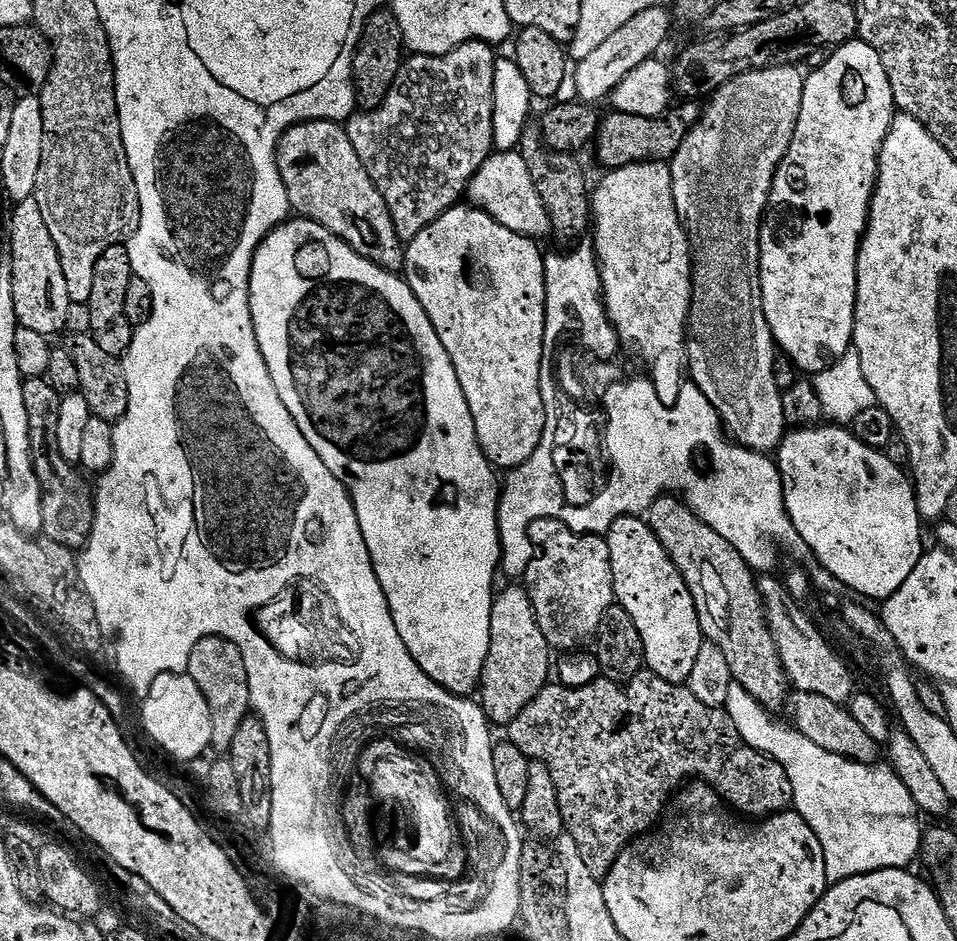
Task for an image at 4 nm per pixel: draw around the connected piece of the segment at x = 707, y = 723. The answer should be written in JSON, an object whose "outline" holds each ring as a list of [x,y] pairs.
{"outline":[[[647,670],[639,672],[625,685],[615,684],[613,680],[603,678],[590,682],[581,688],[567,688],[562,683],[549,682],[536,695],[534,702],[530,702],[530,706],[526,706],[526,710],[522,710],[522,714],[518,714],[518,718],[514,718],[514,722],[507,725],[506,732],[508,732],[507,743],[518,746],[518,750],[522,750],[522,754],[526,754],[529,761],[540,760],[549,767],[550,777],[553,778],[554,785],[557,786],[558,805],[561,807],[566,834],[570,838],[574,838],[574,842],[578,842],[578,854],[582,854],[582,859],[586,861],[586,867],[589,868],[590,874],[601,878],[607,876],[608,871],[614,866],[614,862],[622,854],[622,850],[627,844],[657,827],[658,821],[665,815],[674,794],[689,782],[708,784],[729,809],[735,810],[744,818],[777,816],[780,812],[787,812],[793,807],[794,786],[790,786],[790,778],[784,767],[774,757],[754,750],[754,746],[747,744],[742,738],[742,734],[738,734],[734,722],[730,722],[728,712],[725,712],[723,708],[706,706],[706,702],[698,702],[698,698],[694,698],[694,694],[687,686],[671,684],[666,682],[666,678],[658,678]]]}

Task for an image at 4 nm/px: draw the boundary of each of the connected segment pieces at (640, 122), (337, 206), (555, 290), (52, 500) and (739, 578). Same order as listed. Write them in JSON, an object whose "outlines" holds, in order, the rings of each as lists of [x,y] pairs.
{"outlines":[[[[684,102],[677,112],[672,110],[663,116],[635,116],[615,110],[609,113],[609,116],[605,115],[601,119],[594,141],[596,156],[600,159],[601,169],[604,170],[631,164],[671,161],[682,142],[692,132],[692,127],[700,121],[702,108],[699,103]]],[[[308,120],[305,124],[295,124],[284,133],[280,145],[276,147],[276,165],[286,186],[292,212],[297,217],[318,222],[330,230],[330,234],[350,245],[359,256],[385,268],[387,272],[399,273],[403,269],[405,245],[398,238],[386,202],[378,186],[374,186],[370,174],[366,174],[362,158],[358,158],[358,150],[354,150],[354,142],[350,142],[347,127],[343,123]]],[[[581,243],[571,250],[545,255],[544,281],[546,282],[545,345],[559,338],[563,332],[573,332],[583,347],[594,354],[614,354],[618,350],[616,327],[608,321],[600,286],[600,261],[591,243]]],[[[45,377],[25,379],[23,394],[29,415],[35,476],[39,478],[43,494],[43,535],[45,539],[56,541],[72,551],[79,551],[93,530],[95,495],[91,485],[84,480],[85,475],[75,465],[66,462],[58,450],[58,413],[62,397]]],[[[679,495],[659,496],[648,507],[646,519],[666,554],[670,554],[674,566],[678,566],[694,598],[704,639],[722,650],[733,681],[758,698],[764,708],[777,710],[783,704],[785,707],[790,696],[790,681],[784,673],[778,646],[768,629],[768,614],[764,611],[757,573],[752,571],[742,554],[738,554],[722,534],[706,526],[706,522],[702,522],[702,518],[698,518],[695,510]]]]}

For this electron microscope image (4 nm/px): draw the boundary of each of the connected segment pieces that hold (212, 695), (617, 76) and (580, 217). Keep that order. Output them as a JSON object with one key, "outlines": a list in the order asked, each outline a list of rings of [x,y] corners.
{"outlines":[[[[221,636],[202,638],[202,642],[198,642],[198,646],[194,646],[190,654],[187,675],[198,682],[198,690],[202,690],[206,706],[210,706],[212,748],[220,751],[217,753],[227,753],[234,742],[234,734],[238,734],[238,726],[242,726],[252,708],[246,662],[242,662],[238,646],[234,646],[234,642],[223,640]]],[[[661,6],[642,10],[642,14],[634,14],[634,18],[626,22],[626,26],[621,26],[615,34],[610,34],[610,38],[606,38],[606,42],[602,42],[598,50],[591,51],[585,60],[575,65],[574,80],[576,76],[576,92],[580,95],[577,97],[583,103],[599,105],[599,100],[603,96],[605,99],[612,89],[616,88],[618,82],[626,74],[630,74],[630,70],[636,70],[638,66],[642,66],[642,62],[653,59],[659,53],[656,51],[663,46],[668,31],[671,30],[672,24],[674,25],[673,17],[666,8]]],[[[529,126],[525,128],[520,138],[518,151],[530,170],[530,178],[534,178],[538,198],[546,206],[546,214],[550,218],[552,227],[551,235],[556,236],[560,246],[572,246],[581,239],[584,231],[589,231],[592,220],[592,201],[590,199],[590,184],[580,169],[580,164],[575,155],[567,152],[556,152],[544,145],[544,139],[539,127]]]]}

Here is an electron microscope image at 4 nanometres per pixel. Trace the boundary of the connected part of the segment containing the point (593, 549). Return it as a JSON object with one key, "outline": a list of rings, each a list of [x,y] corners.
{"outline":[[[554,519],[539,520],[538,522],[534,522],[530,526],[528,533],[532,539],[532,561],[528,567],[528,572],[525,574],[522,580],[528,589],[528,597],[530,598],[530,602],[536,611],[538,626],[542,626],[542,634],[546,634],[546,642],[548,643],[549,648],[559,650],[561,653],[583,649],[585,645],[587,645],[584,643],[586,643],[587,640],[589,643],[589,641],[595,637],[596,631],[598,630],[598,622],[602,622],[602,614],[606,614],[606,610],[611,604],[614,603],[614,593],[612,590],[612,571],[610,570],[610,550],[608,549],[607,539],[600,534],[581,534],[575,532],[574,530],[567,528],[567,526],[564,525],[564,521]]]}

